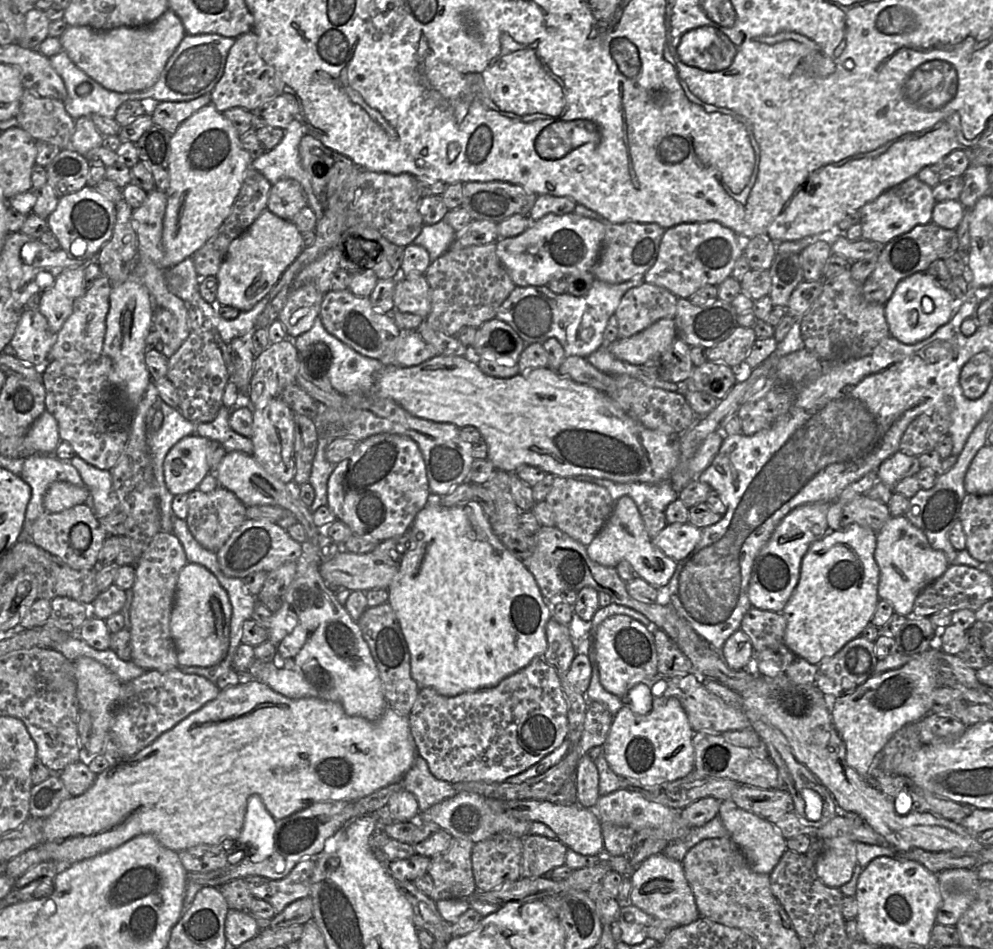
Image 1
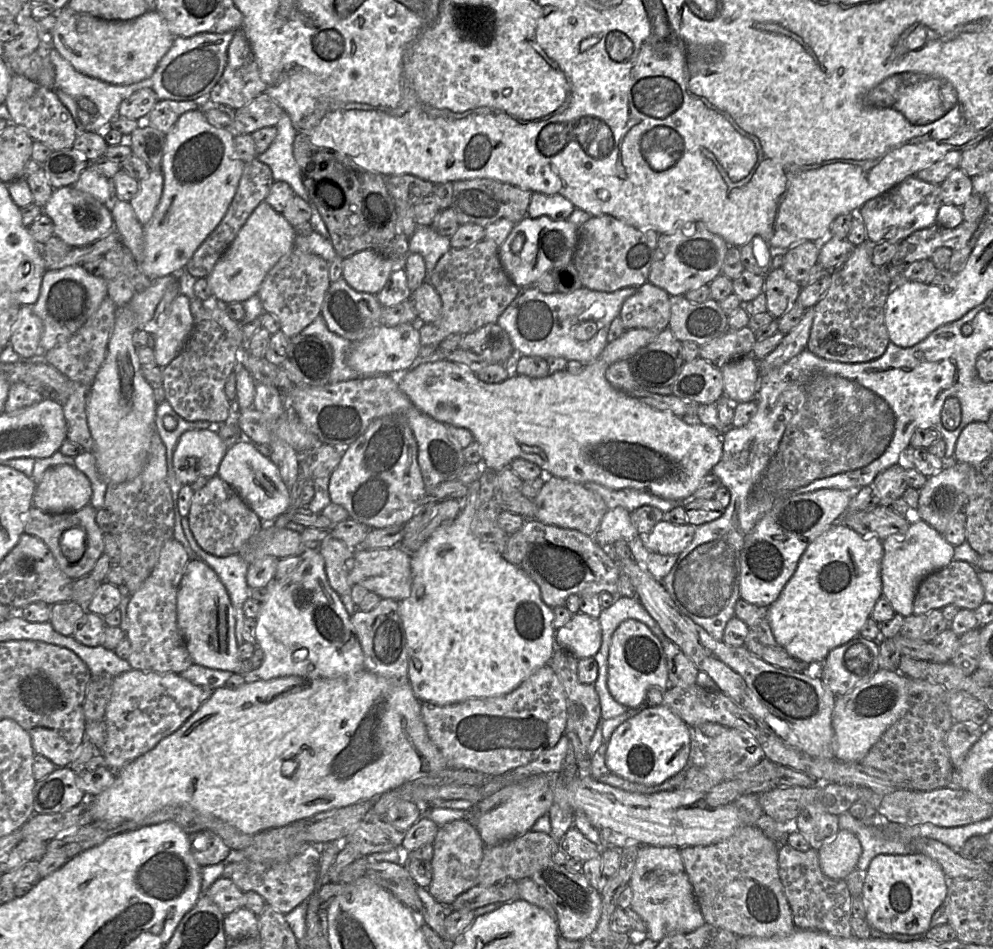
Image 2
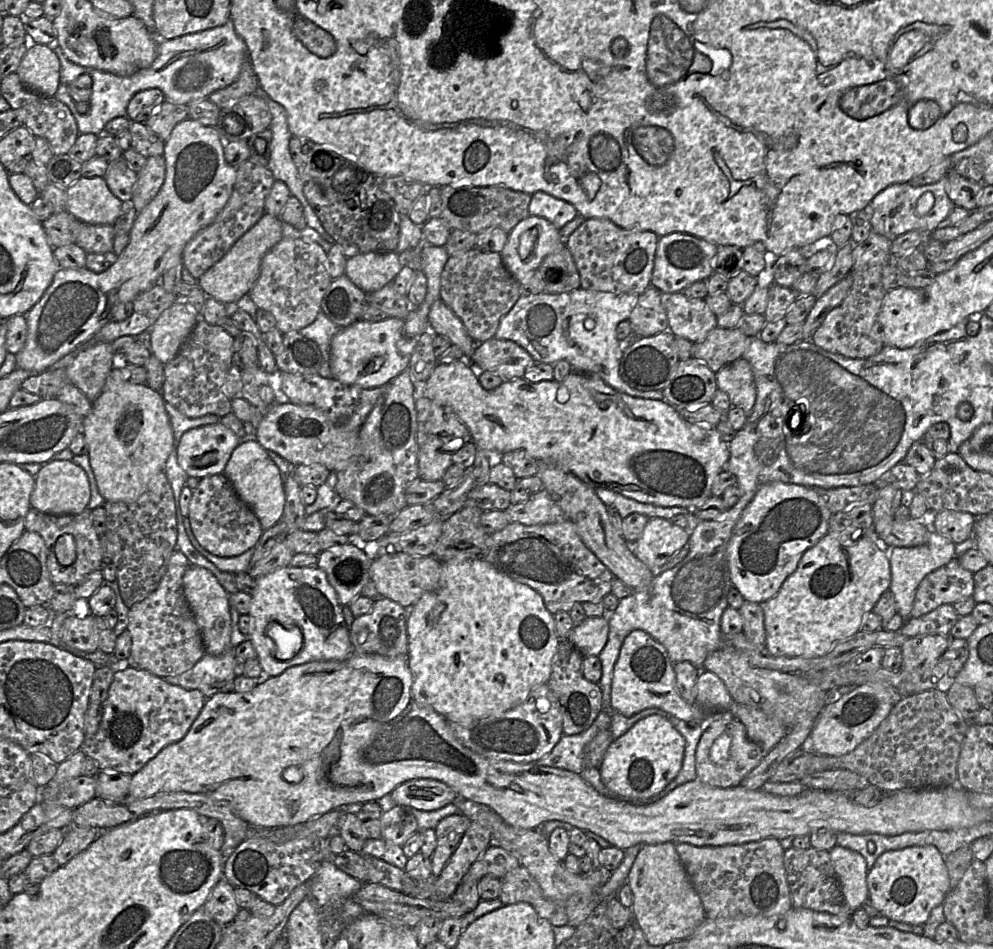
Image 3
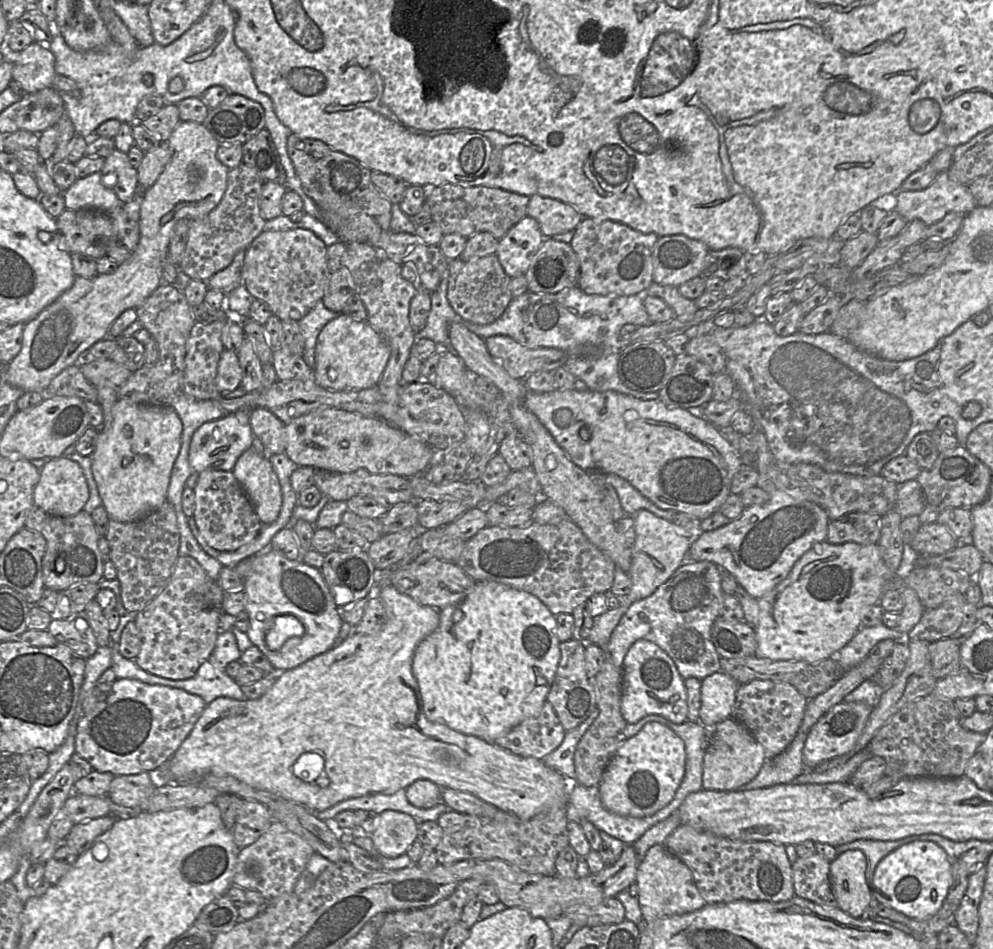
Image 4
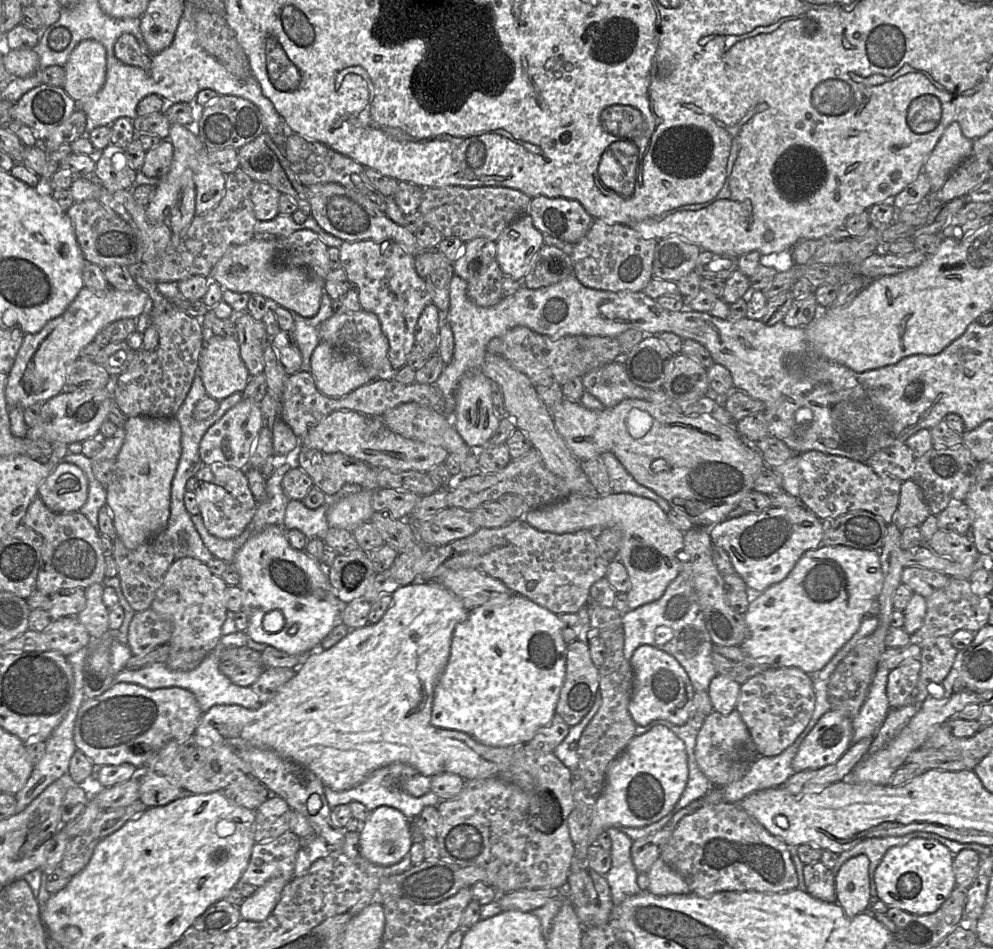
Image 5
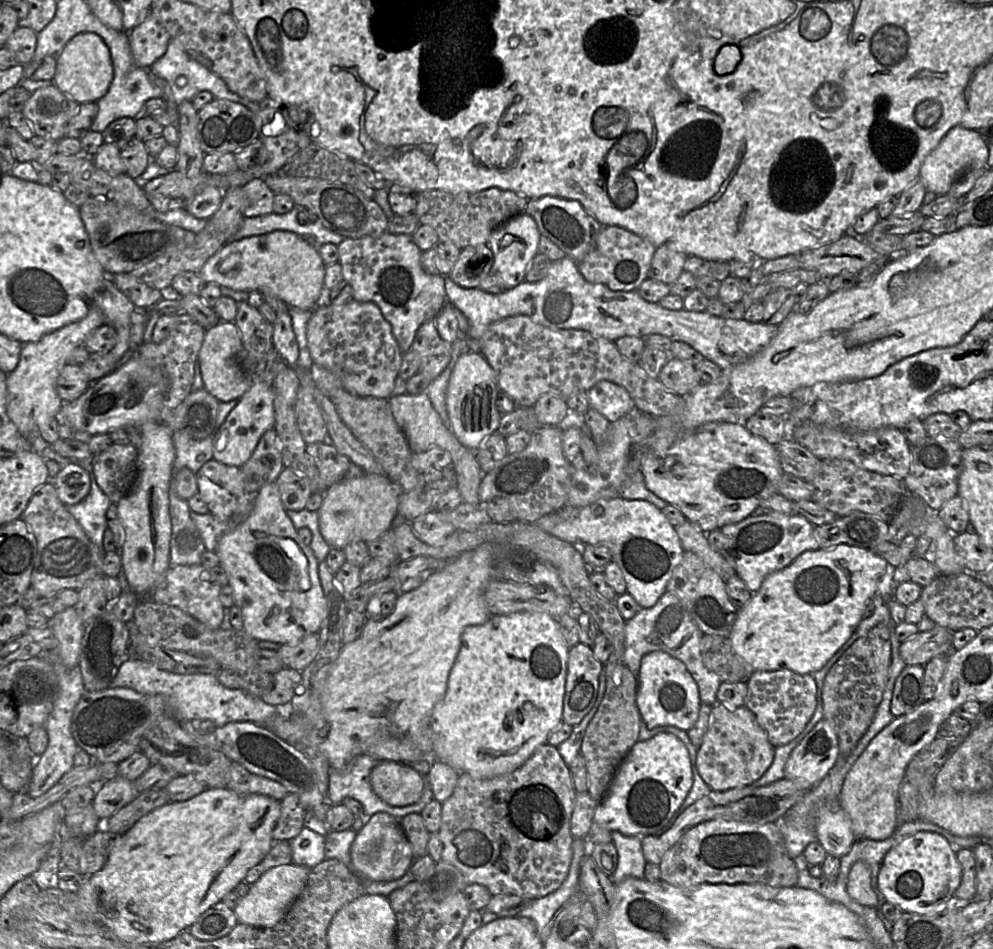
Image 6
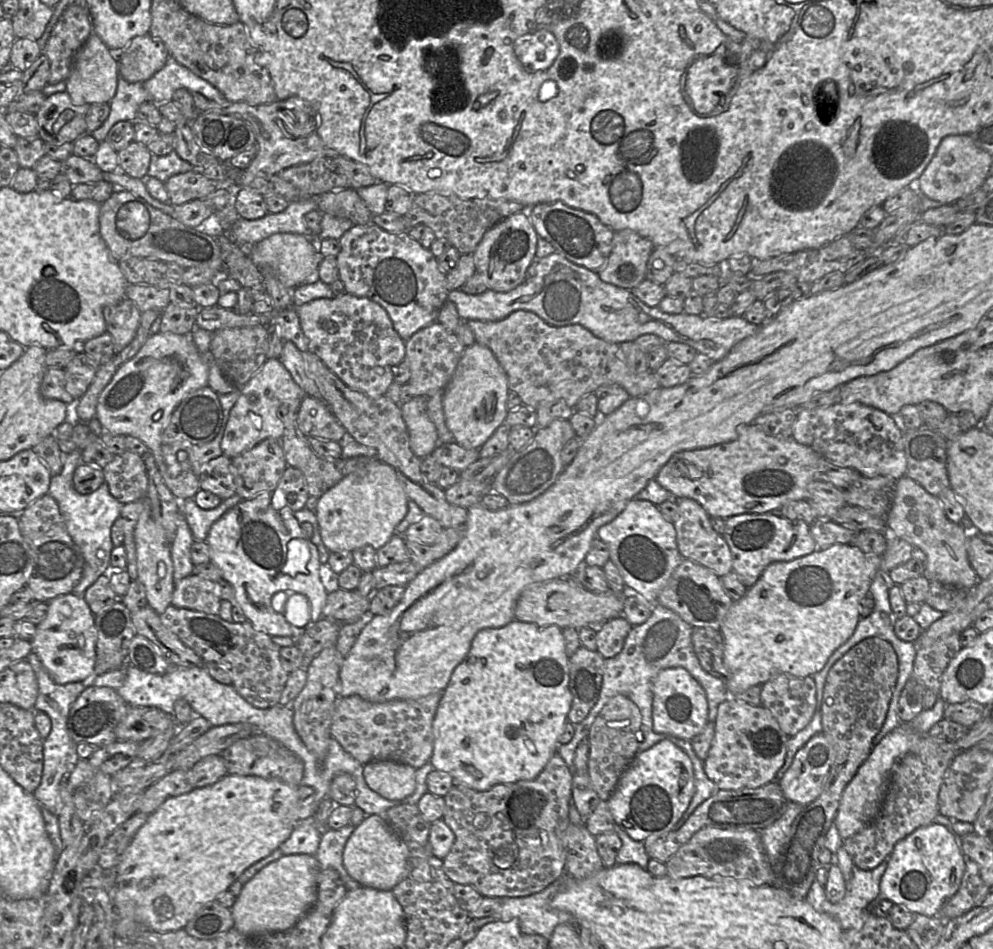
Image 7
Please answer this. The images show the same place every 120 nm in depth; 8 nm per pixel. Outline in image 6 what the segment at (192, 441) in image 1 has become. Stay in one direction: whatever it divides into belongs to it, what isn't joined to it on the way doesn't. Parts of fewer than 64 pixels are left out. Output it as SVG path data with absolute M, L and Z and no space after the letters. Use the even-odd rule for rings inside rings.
M253 381L218 430L213 459L231 466L242 466L251 456L262 435L275 426L274 391L271 384Z

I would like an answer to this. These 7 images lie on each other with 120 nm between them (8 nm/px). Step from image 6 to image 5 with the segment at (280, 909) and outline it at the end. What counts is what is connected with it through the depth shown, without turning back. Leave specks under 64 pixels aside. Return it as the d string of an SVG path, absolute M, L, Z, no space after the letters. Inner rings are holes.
M277 877L256 888L255 893L244 899L243 904L238 908L241 919L255 922L265 920L275 908L283 888L289 881Z

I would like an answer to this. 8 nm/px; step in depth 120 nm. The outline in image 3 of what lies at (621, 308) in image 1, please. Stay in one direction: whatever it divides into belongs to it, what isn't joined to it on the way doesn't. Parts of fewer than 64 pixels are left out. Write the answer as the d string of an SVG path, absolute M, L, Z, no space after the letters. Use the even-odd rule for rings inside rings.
M651 285L640 294L628 321L632 332L641 337L653 336L668 330L668 317L661 302L661 291Z

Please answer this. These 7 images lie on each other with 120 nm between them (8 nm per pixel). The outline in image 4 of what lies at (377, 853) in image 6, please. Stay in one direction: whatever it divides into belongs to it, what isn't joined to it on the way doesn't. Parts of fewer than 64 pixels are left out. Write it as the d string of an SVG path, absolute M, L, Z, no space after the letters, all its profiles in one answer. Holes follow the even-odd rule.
M386 810L378 815L378 820L370 835L376 850L385 857L396 858L407 852L417 840L418 825L408 814Z

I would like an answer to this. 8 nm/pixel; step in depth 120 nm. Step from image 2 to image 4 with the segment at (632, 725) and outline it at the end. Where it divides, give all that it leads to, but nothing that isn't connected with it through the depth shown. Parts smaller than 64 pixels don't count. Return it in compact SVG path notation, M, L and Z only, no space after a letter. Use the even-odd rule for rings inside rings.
M647 722L637 734L626 738L610 758L598 785L603 807L622 816L653 815L673 800L685 774L685 762L681 737L660 722Z

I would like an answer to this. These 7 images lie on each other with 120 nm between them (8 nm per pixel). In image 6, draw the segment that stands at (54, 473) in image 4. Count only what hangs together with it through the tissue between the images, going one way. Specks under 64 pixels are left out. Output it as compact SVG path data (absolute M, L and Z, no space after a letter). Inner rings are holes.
M76 464L63 466L49 481L52 481L59 499L66 506L82 501L91 489L89 473Z

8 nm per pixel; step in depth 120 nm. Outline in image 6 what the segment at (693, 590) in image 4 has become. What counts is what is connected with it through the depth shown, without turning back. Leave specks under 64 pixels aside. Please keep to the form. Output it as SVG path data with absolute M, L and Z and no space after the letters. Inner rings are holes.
M666 591L653 607L642 608L633 618L626 621L624 662L637 677L641 659L645 654L654 651L665 652L686 666L697 683L701 702L714 706L717 703L716 693L722 681L703 663L701 656L703 634L678 598Z

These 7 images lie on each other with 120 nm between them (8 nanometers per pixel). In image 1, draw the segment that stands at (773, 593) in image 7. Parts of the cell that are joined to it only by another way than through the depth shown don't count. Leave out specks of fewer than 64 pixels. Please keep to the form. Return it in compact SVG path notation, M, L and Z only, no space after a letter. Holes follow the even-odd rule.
M851 524L843 529L829 531L822 539L813 542L800 566L798 583L782 610L786 619L784 644L795 655L813 665L831 658L847 642L860 637L865 627L871 624L879 597L880 571L874 559L877 533L870 528Z

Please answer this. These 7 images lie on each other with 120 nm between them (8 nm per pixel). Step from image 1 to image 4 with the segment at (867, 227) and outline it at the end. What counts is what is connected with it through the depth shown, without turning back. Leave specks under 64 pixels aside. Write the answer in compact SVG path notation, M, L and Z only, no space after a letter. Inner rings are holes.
M948 171L940 172L931 185L923 190L898 190L894 197L894 210L897 213L908 222L919 219L928 226L950 212L967 214L977 207L968 185L951 180Z

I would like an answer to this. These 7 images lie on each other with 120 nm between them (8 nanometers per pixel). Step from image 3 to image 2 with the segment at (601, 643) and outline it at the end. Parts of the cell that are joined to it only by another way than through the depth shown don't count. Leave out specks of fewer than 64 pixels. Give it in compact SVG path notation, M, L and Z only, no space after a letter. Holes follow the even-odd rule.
M581 612L555 632L556 647L564 648L578 659L594 657L601 642L599 621Z

